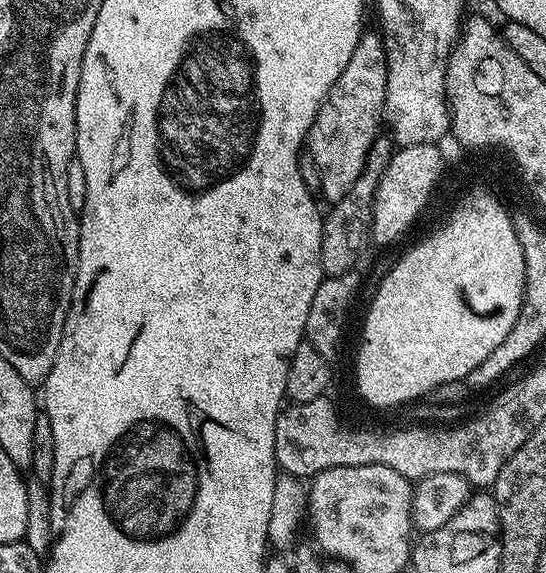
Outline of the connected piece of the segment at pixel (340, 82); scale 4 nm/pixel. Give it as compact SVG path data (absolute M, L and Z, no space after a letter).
M369 30L362 31L351 62L347 62L343 74L335 78L335 86L331 86L327 98L319 106L307 137L307 156L319 170L322 183L319 192L327 201L343 198L364 170L368 152L383 128L386 90L385 41L378 33L376 36Z

